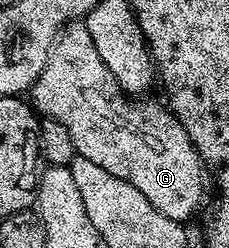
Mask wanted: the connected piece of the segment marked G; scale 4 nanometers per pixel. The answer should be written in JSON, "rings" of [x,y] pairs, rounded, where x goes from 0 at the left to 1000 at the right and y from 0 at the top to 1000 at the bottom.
{"rings":[[[323,85],[266,129],[249,173],[231,190],[231,218],[218,222],[188,278],[179,302],[166,310],[162,331],[135,355],[140,427],[153,435],[166,468],[197,480],[236,480],[258,488],[258,504],[275,504],[275,520],[293,520],[293,536],[310,536],[310,569],[319,573],[319,605],[341,625],[358,625],[389,649],[410,653],[415,665],[441,669],[450,681],[489,706],[489,714],[533,718],[537,730],[568,734],[572,746],[607,762],[642,794],[642,810],[659,819],[725,875],[747,875],[764,891],[803,903],[817,883],[834,879],[843,863],[878,835],[878,815],[895,802],[895,706],[904,722],[904,677],[886,645],[869,633],[869,617],[852,601],[852,585],[834,569],[834,552],[817,536],[817,520],[799,520],[799,504],[755,468],[751,448],[716,411],[681,415],[677,403],[651,399],[655,391],[581,391],[550,383],[546,367],[502,327],[502,310],[485,294],[485,278],[467,278],[467,262],[450,262],[450,230],[432,230],[432,214],[415,202],[415,177],[397,165],[397,133],[380,133],[367,89]]]}

